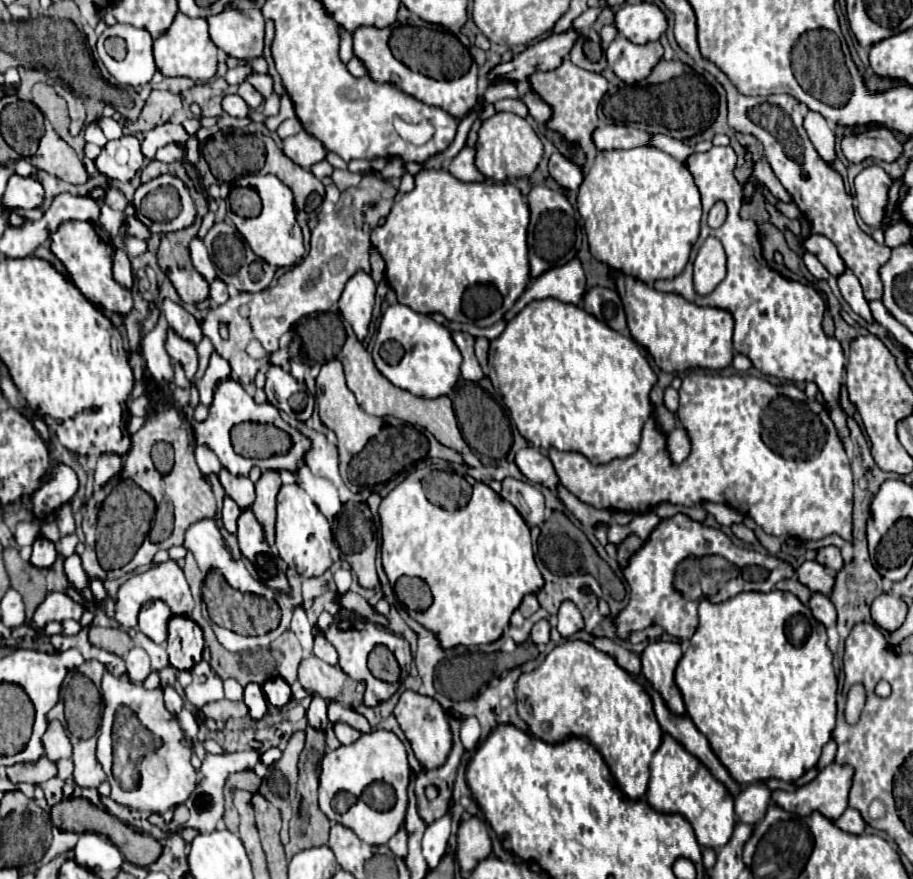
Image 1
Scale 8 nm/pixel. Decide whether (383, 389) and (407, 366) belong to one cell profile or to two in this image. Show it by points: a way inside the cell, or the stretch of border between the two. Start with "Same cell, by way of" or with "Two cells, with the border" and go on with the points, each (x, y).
Two cells, with the border (369, 348), (374, 364), (379, 369), (379, 372), (397, 388), (406, 390), (421, 398), (451, 397)

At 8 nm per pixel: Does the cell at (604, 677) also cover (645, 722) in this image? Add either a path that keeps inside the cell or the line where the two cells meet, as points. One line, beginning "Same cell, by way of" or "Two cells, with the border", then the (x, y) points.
Same cell, by way of (636, 697), (641, 710)

